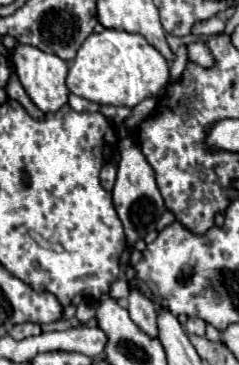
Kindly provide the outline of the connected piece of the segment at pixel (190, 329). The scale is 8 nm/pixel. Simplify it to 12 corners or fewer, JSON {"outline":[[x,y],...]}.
{"outline":[[188,318],[184,330],[188,334],[204,336],[206,322]]}

